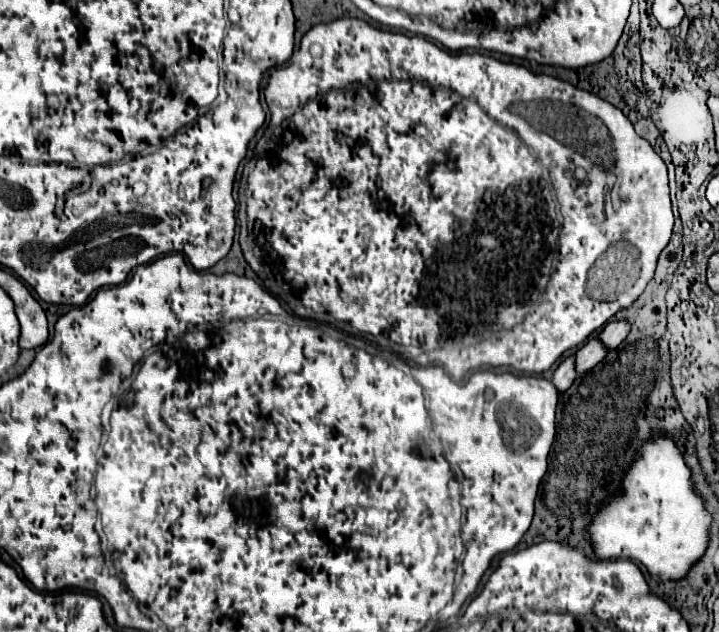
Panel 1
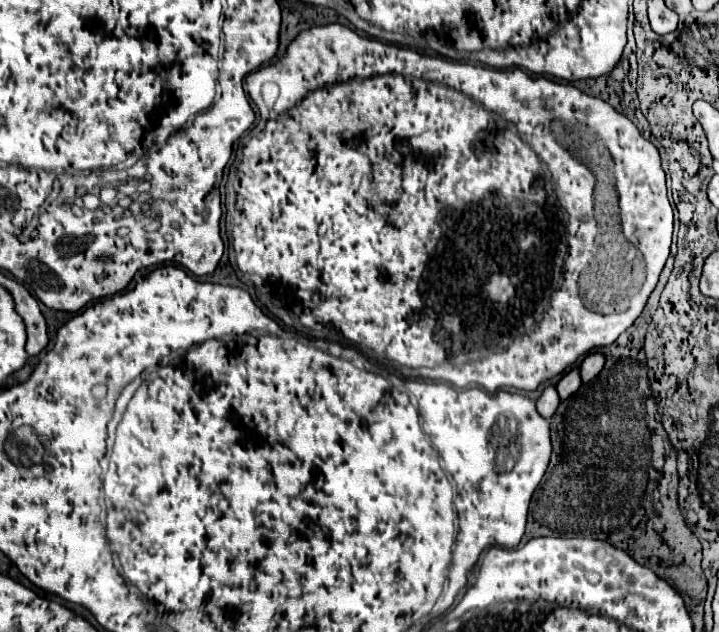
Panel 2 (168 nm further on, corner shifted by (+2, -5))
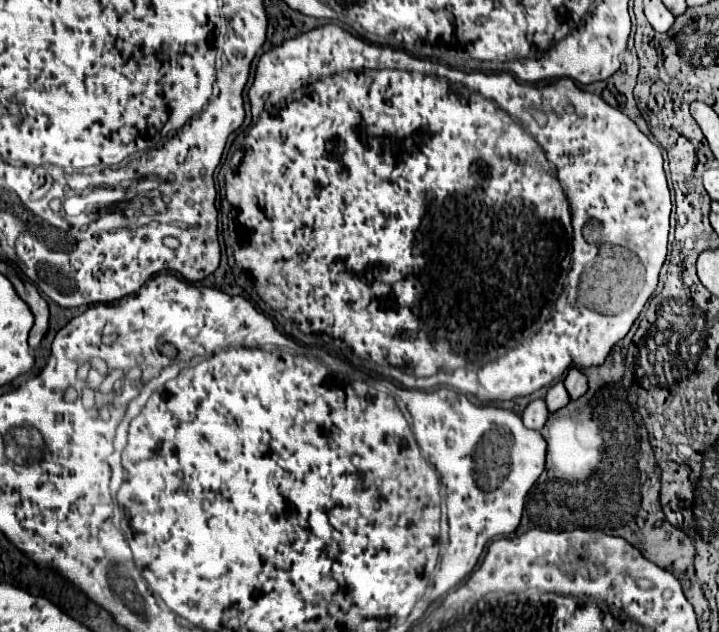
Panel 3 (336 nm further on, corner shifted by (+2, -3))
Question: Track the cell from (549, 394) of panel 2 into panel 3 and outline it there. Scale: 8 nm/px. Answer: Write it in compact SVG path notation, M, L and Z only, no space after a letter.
M533 400L533 402L529 402L529 406L523 412L525 426L535 428L535 430L541 430L545 426L547 418L549 418L549 410L547 410L545 400Z

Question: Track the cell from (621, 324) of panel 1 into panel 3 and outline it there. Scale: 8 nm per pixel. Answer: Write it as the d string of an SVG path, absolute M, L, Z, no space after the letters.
M571 368L569 370L569 374L565 376L565 388L569 390L573 400L587 392L587 376L583 374L581 368Z

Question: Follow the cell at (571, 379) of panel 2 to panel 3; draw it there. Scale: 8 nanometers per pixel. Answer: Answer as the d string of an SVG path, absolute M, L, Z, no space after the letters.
M563 380L553 384L545 396L545 402L547 402L547 408L549 412L557 412L559 408L563 408L567 402L569 402L569 392L565 390L565 384Z

